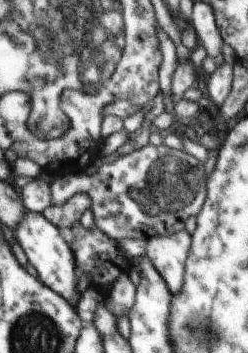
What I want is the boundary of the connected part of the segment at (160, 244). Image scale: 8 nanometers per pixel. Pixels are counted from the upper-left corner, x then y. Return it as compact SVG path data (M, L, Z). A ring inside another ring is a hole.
M186 229L169 233L169 236L155 236L147 241L146 256L151 260L153 268L163 276L172 295L179 294L183 287L184 267L191 242Z

